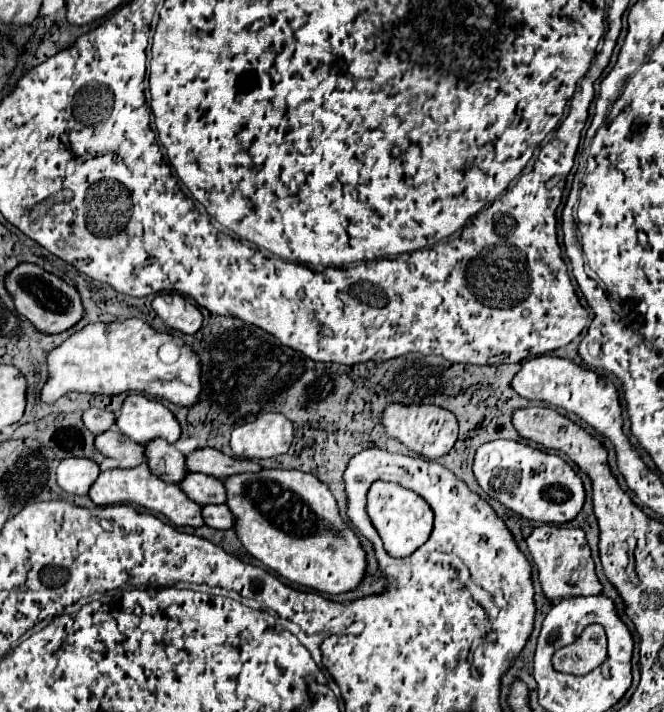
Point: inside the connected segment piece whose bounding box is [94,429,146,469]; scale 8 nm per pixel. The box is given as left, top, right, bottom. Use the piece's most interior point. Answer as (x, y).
(110, 443)

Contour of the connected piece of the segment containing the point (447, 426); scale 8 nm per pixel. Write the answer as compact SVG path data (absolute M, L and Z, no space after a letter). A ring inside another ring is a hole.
M390 403L382 411L382 425L386 435L406 445L412 453L422 455L430 461L444 457L458 439L458 421L456 415L438 405L404 405L404 403Z

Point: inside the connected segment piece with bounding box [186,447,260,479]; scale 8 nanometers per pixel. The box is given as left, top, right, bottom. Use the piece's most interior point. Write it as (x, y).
(215, 463)

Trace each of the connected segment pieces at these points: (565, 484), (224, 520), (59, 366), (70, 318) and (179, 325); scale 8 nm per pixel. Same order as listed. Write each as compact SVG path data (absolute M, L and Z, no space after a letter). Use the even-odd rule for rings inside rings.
M488 441L478 447L474 455L474 465L472 465L474 477L478 485L484 489L488 497L498 499L502 505L508 509L520 513L526 519L532 521L544 521L544 523L566 523L578 515L578 511L584 505L584 487L580 477L574 473L574 469L558 455L548 455L542 451L536 451L528 445L522 445L518 441Z
M202 505L202 519L208 527L214 529L230 529L234 519L230 517L230 509L226 505Z
M136 317L126 319L122 323L90 323L90 325L86 325L82 331L70 335L62 345L58 345L58 347L50 349L50 353L46 353L46 367L48 367L48 379L46 379L44 387L40 389L42 403L54 403L68 391L102 393L102 395L118 395L124 391L132 391L132 393L146 393L152 397L168 399L182 407L190 407L198 401L198 393L200 393L198 355L178 336L170 333L158 333L146 321L136 319ZM173 341L180 347L178 359L168 363L158 359L160 345Z
M20 263L6 275L6 289L14 301L14 307L42 333L62 333L70 329L82 315L82 303L78 291L56 275L44 271L34 263Z
M160 293L152 301L154 313L162 319L162 323L180 333L192 335L202 325L202 313L196 305L186 301L180 293Z

